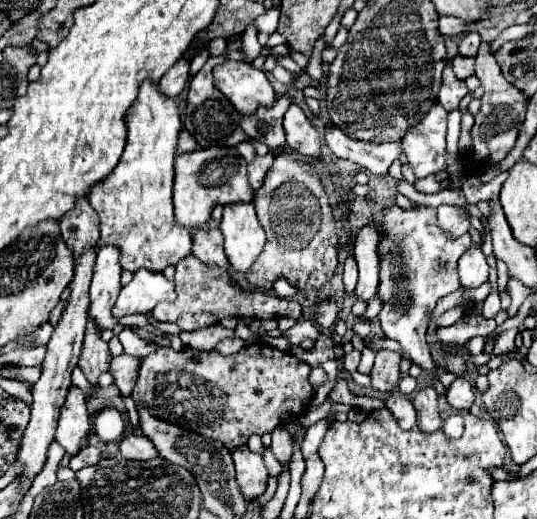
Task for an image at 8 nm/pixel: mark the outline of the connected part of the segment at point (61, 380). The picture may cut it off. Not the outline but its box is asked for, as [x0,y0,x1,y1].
[19,247,95,493]

